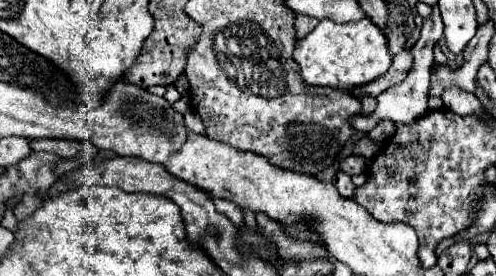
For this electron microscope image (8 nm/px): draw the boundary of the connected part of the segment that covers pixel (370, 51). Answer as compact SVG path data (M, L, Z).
M365 17L365 21L357 21L353 25L319 21L319 25L309 35L297 41L293 59L299 65L301 79L307 85L351 91L383 75L391 67L393 55L389 53L387 39L385 35L381 35L381 29L377 29L377 25L373 25L369 17Z

